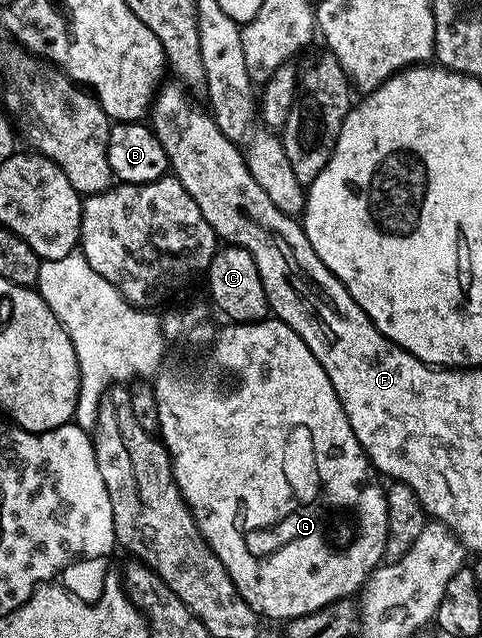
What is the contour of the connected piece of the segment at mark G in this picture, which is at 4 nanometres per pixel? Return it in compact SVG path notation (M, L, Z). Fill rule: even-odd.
M269 317L261 319L259 323L229 322L219 330L224 334L224 339L216 339L220 343L220 359L224 362L224 367L228 367L228 371L236 371L236 375L240 375L240 387L236 387L236 391L216 391L216 387L200 387L200 383L192 383L192 379L176 379L176 375L164 375L160 370L157 371L154 378L160 382L160 387L152 387L152 392L158 401L158 438L172 458L174 481L191 509L202 537L230 573L230 581L234 581L246 605L250 605L257 616L265 620L289 621L321 610L339 599L355 596L370 573L380 566L388 536L386 491L383 486L375 487L372 484L378 479L377 472L369 463L358 437L354 437L350 421L346 421L338 393L334 393L334 385L330 385L330 377L326 377L326 369L322 369L318 357L310 353L306 341L302 341L302 337L298 337L298 333L290 329L290 325L286 325L281 319Z

